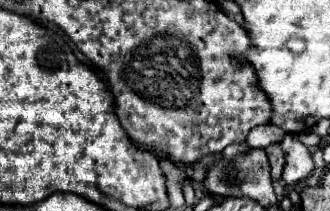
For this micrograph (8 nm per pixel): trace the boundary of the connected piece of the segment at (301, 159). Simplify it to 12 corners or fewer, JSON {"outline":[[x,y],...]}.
{"outline":[[286,134],[284,148],[286,184],[296,184],[314,170],[310,150],[296,134]]}

